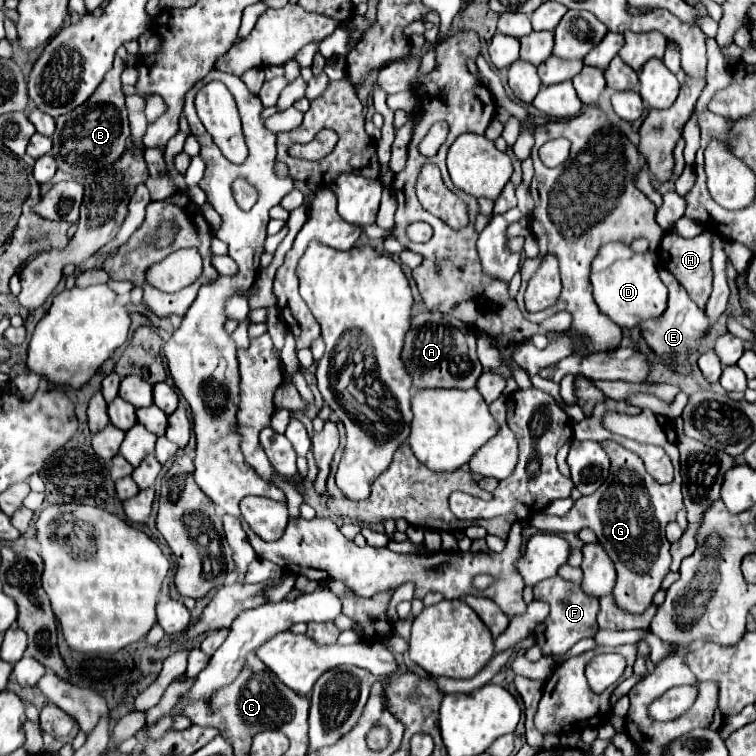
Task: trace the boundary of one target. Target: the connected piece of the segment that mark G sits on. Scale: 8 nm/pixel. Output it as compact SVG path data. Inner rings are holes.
M603 442L603 448L611 458L609 480L603 482L595 494L579 498L567 516L557 518L541 512L531 518L531 526L547 532L579 532L583 528L595 530L597 540L605 546L617 568L617 584L613 588L617 606L639 614L649 608L653 594L659 590L663 576L669 572L671 556L665 526L675 520L677 510L683 506L681 476L675 466L675 480L671 484L659 484L647 474L637 454L615 442Z

